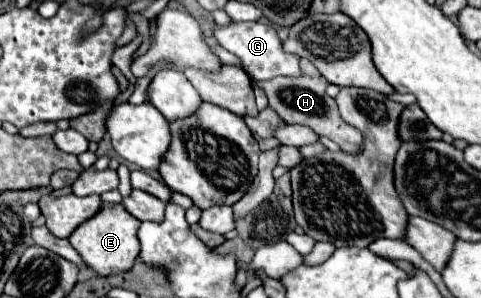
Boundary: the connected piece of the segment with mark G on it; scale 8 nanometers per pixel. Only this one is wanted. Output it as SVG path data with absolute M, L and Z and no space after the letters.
M256 21L256 23L230 23L226 27L218 25L214 29L214 37L218 39L218 43L224 49L234 53L242 61L244 71L254 75L256 81L270 81L272 77L300 77L300 73L302 73L300 57L284 53L276 27L270 23Z

